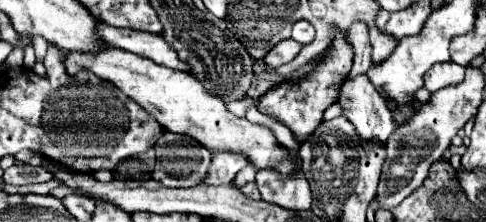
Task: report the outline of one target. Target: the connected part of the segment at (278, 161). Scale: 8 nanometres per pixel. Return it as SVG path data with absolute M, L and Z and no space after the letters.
M102 45L98 51L88 51L88 55L66 53L64 67L70 75L76 75L78 71L86 69L104 77L106 81L112 81L112 85L116 85L126 97L138 101L138 105L146 109L146 113L152 115L168 131L190 135L192 139L196 139L208 149L242 153L256 165L256 169L272 167L282 175L292 171L288 153L280 149L280 143L276 141L274 133L268 127L250 123L244 117L236 117L228 113L224 101L216 95L210 95L200 85L200 81L196 81L196 77L192 77L190 73L156 65L154 61L136 57L136 53L128 53L112 45Z

